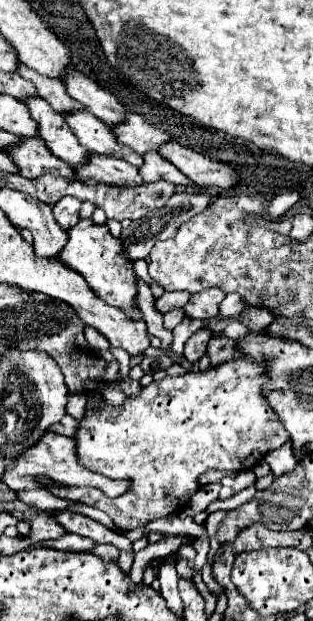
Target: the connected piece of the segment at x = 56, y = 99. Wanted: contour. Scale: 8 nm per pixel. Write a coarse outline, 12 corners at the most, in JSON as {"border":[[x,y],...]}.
{"border":[[20,65],[18,73],[32,81],[38,95],[58,113],[84,109],[66,93],[62,79],[44,75]]}

